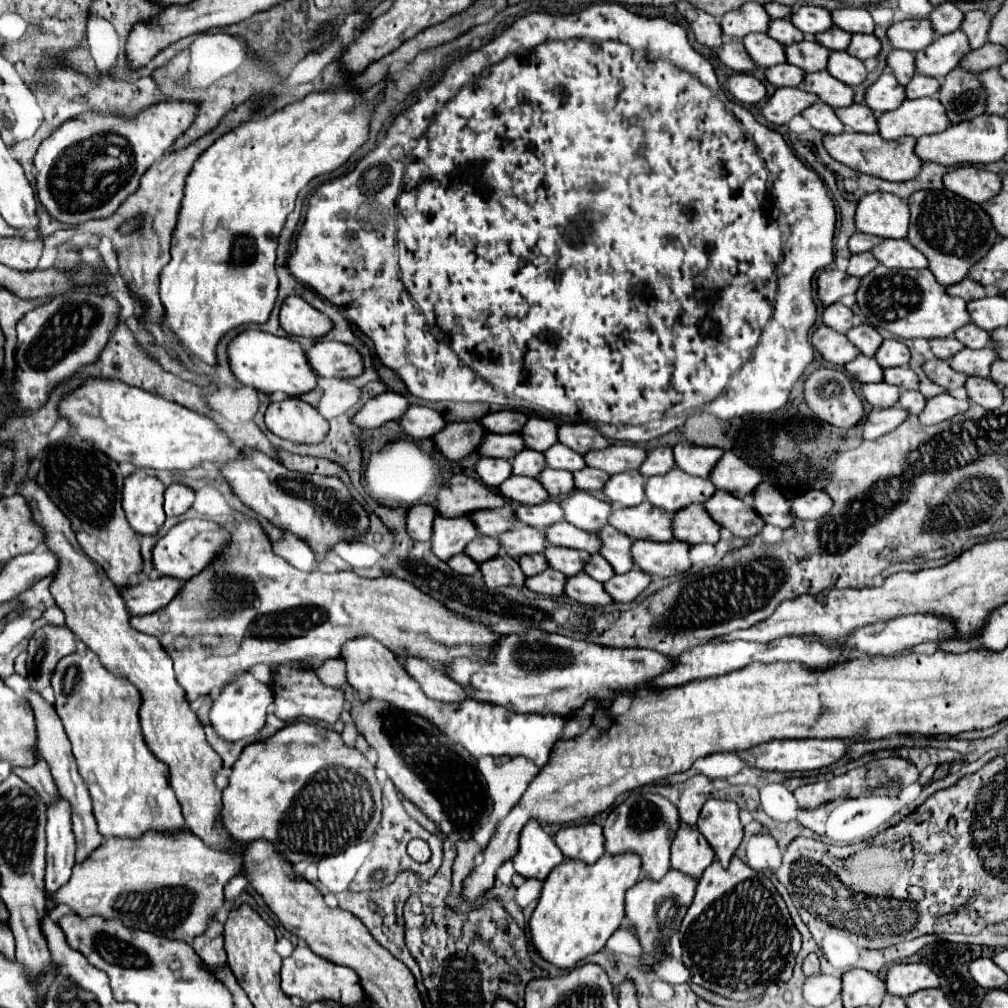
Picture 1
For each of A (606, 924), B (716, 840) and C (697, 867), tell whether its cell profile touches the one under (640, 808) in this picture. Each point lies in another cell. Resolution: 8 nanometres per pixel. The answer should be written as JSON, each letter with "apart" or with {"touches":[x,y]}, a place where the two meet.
{"A":{"touches":[627,852]},"B":"apart","C":{"touches":[670,843]}}

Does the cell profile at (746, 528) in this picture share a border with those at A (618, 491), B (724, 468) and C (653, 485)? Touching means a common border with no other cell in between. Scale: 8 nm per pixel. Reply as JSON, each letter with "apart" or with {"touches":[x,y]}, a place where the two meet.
{"A":"apart","B":{"touches":[731,493]},"C":{"touches":[710,497]}}

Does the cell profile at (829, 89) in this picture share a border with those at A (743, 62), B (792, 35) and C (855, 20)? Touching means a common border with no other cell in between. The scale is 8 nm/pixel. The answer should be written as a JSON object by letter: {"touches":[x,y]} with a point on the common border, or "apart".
{"A":"apart","B":"apart","C":"apart"}

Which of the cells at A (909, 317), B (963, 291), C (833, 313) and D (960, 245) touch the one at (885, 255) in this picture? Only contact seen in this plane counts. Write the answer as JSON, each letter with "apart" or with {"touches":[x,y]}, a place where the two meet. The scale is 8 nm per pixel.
{"A":{"touches":[902,268]},"B":"apart","C":"apart","D":{"touches":[919,251]}}

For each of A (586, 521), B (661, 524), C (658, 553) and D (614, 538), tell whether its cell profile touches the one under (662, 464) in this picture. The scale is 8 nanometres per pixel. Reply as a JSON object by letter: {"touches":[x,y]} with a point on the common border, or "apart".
{"A":"apart","B":"apart","C":"apart","D":"apart"}

